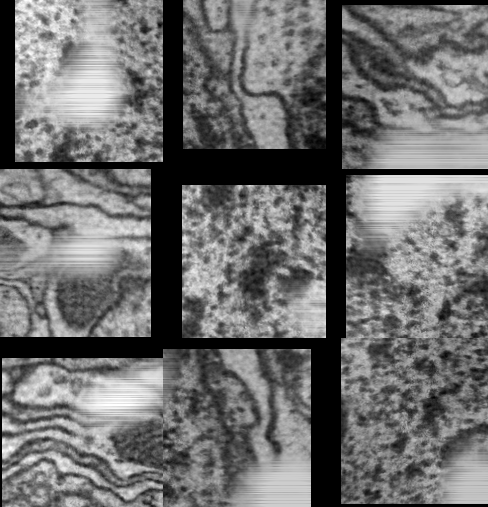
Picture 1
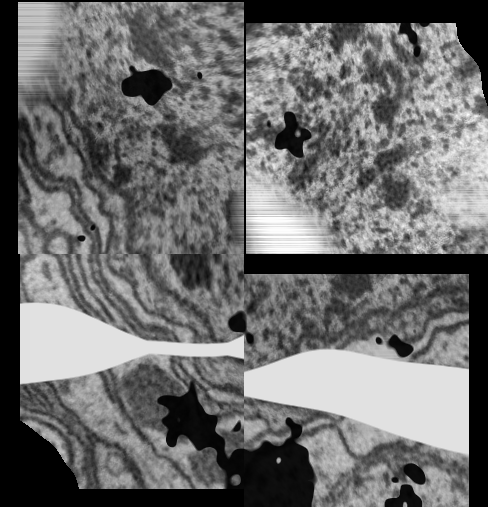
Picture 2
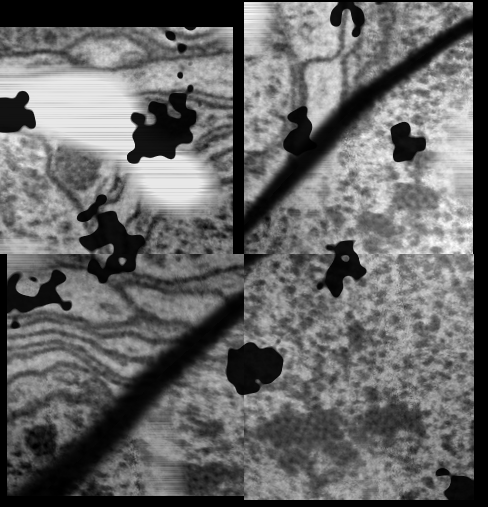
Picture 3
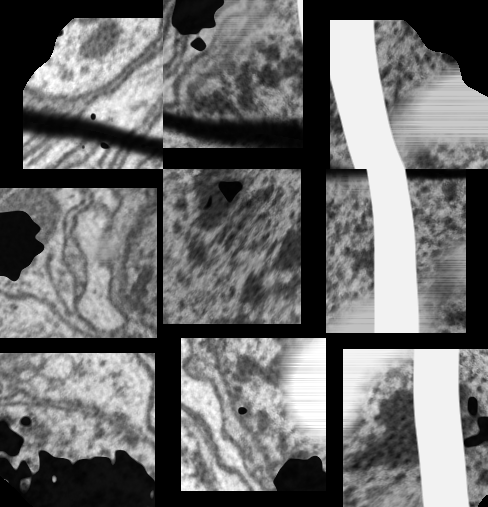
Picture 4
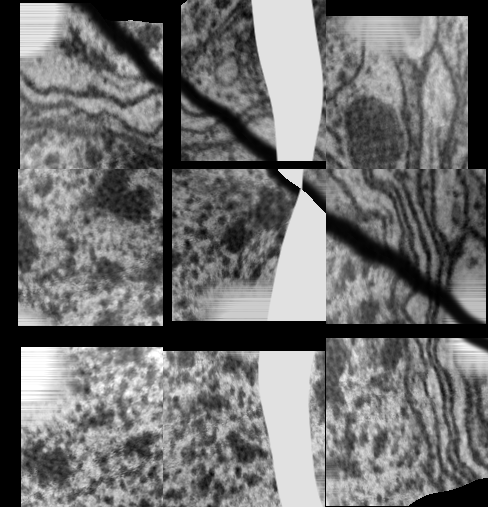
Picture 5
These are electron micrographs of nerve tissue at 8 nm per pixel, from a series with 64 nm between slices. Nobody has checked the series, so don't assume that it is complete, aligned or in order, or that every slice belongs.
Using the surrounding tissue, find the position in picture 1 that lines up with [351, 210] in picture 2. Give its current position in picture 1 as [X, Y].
[286, 219]

